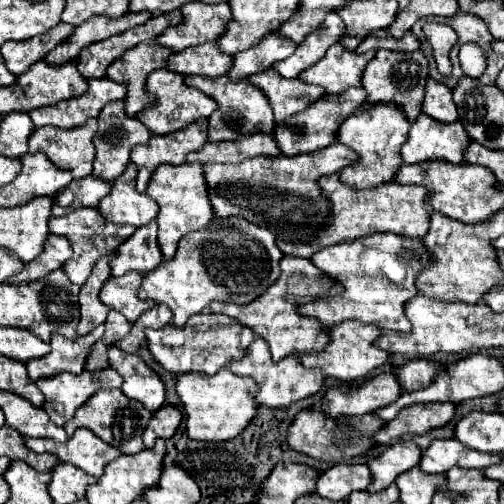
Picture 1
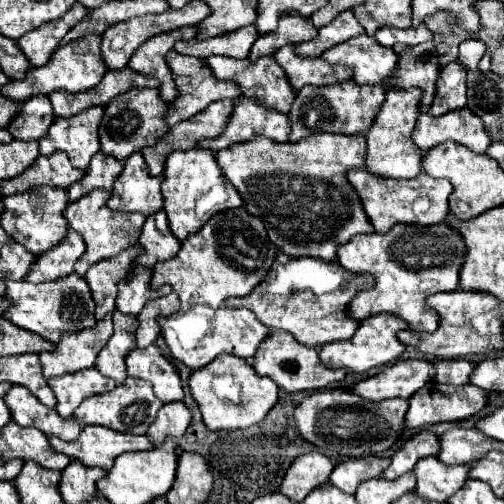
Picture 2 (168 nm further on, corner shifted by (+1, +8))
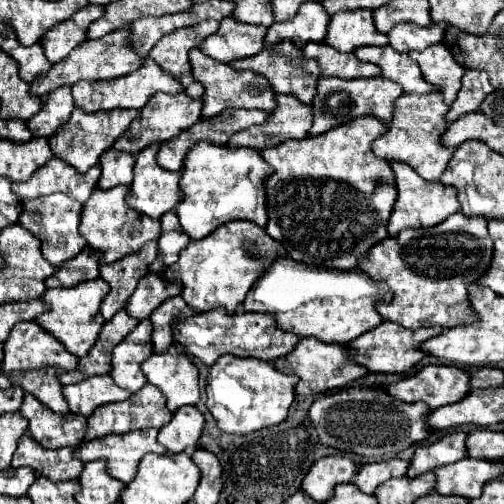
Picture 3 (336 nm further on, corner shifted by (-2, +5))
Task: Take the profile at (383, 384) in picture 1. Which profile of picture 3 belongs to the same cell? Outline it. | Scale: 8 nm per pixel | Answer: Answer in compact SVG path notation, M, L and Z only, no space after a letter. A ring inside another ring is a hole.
M427 365L419 373L405 377L387 387L389 395L399 401L423 401L431 409L461 401L469 391L469 373L453 365Z

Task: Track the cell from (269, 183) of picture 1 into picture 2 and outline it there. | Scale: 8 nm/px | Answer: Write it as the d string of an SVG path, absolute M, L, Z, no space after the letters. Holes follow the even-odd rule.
M312 134L298 142L272 142L264 136L248 140L244 144L234 144L232 148L220 150L216 162L222 168L228 182L238 190L244 200L244 208L264 220L270 232L270 240L288 256L308 256L320 260L336 260L336 246L346 244L352 236L362 232L372 232L372 226L362 210L360 198L346 180L350 168L364 168L366 140L364 136L344 136L344 134Z

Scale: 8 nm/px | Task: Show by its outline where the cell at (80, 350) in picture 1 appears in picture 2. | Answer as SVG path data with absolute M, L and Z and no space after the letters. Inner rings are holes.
M112 314L96 322L94 328L70 332L60 338L52 352L40 352L44 378L62 376L94 366L96 354L112 336Z

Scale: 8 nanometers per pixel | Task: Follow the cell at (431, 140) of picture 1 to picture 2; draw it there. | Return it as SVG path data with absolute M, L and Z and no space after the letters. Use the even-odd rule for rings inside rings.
M468 108L448 112L444 116L420 114L416 128L412 130L412 142L420 150L428 150L442 142L456 142L470 148L476 154L484 154L492 142L484 130L484 124Z

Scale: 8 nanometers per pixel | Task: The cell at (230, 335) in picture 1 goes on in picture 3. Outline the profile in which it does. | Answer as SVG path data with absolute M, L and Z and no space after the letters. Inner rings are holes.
M213 309L207 313L197 313L189 319L177 321L177 341L185 347L187 353L195 355L197 359L201 359L207 367L211 367L221 355L231 353L235 357L257 357L257 359L265 359L265 361L275 361L281 359L283 355L289 355L295 347L295 343L299 343L299 335L283 331L275 317L269 313L237 313L237 315L229 315L223 309Z

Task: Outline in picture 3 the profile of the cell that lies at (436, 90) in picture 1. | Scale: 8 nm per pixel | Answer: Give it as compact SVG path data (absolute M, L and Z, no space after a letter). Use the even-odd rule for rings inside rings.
M467 69L465 77L463 77L463 87L455 99L455 103L451 105L449 113L447 113L447 121L455 121L459 119L461 115L467 115L467 113L475 113L479 111L479 105L483 103L483 99L495 91L491 83L489 83L489 77L485 71L477 71L477 69Z

